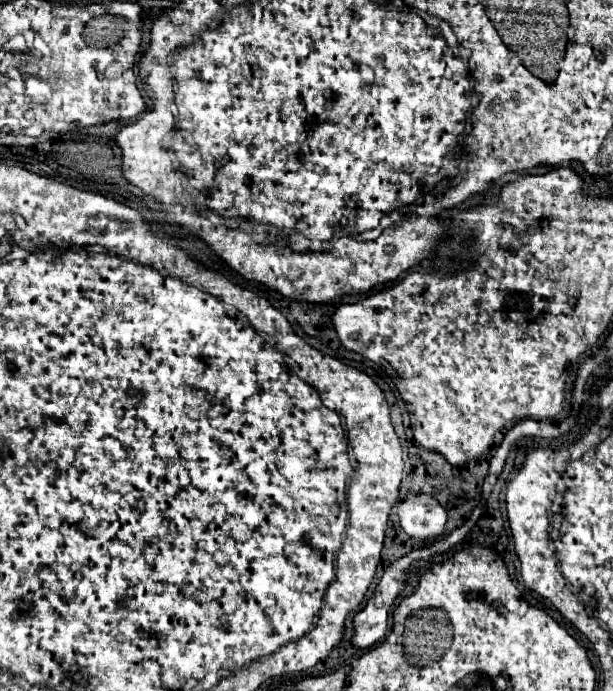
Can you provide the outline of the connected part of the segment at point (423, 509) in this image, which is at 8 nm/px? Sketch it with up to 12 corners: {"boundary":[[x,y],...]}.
{"boundary":[[430,494],[398,504],[402,530],[422,542],[444,536],[446,510]]}

